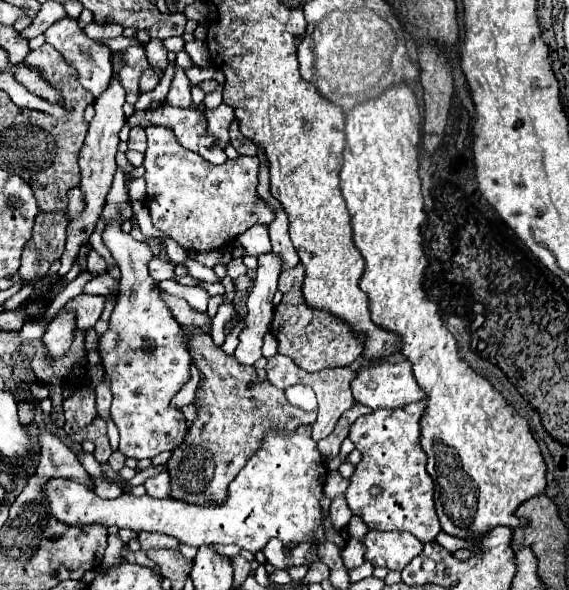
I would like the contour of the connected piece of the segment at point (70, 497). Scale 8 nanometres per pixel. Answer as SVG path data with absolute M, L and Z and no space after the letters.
M303 425L299 427L295 433L291 435L277 435L277 433L269 433L263 443L261 449L247 461L247 465L239 471L239 475L235 477L235 481L229 485L229 495L227 501L217 505L191 505L185 501L177 501L177 499L153 499L149 495L143 497L135 497L129 493L123 493L117 499L101 499L95 495L95 491L89 491L87 487L67 481L67 479L51 479L45 485L45 497L49 501L49 509L51 513L67 523L67 525L93 525L93 523L101 523L105 527L117 525L117 527L131 527L133 531L141 533L141 531L157 531L157 533L165 533L171 537L177 537L181 543L185 545L193 545L193 547L201 547L201 545L211 545L211 543L221 543L221 545L239 545L241 549L247 549L251 553L263 551L267 541L277 537L281 539L281 543L287 547L291 543L299 545L299 543L309 543L313 539L313 533L319 529L321 524L321 505L319 499L323 495L323 487L325 487L325 477L327 477L327 467L323 457L319 455L315 441L311 439L311 425Z

